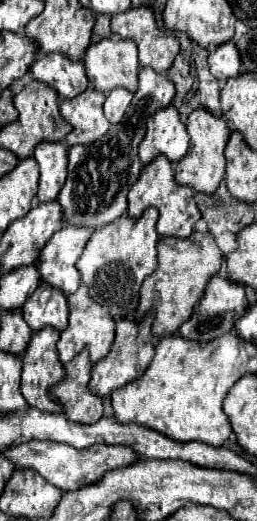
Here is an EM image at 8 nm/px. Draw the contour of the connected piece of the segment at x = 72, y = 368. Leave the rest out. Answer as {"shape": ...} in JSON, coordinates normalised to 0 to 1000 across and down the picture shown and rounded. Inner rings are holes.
{"shape":[[[319,674],[304,685],[249,701],[241,735],[195,747],[195,758],[226,766],[226,777],[241,781],[241,793],[265,808],[342,816],[397,800],[397,766],[342,750],[342,727],[350,689],[342,674]]]}

